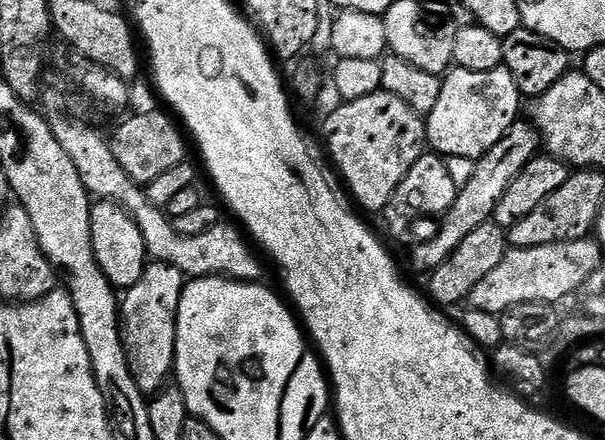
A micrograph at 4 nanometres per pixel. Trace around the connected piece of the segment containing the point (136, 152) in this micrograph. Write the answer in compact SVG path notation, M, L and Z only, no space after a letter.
M157 109L150 113L137 113L114 131L113 138L108 138L107 149L116 159L117 167L132 181L136 181L138 186L148 187L155 179L159 179L159 175L163 175L163 171L171 171L171 167L186 164L186 134L179 128L178 122L168 112L165 113L160 113Z

